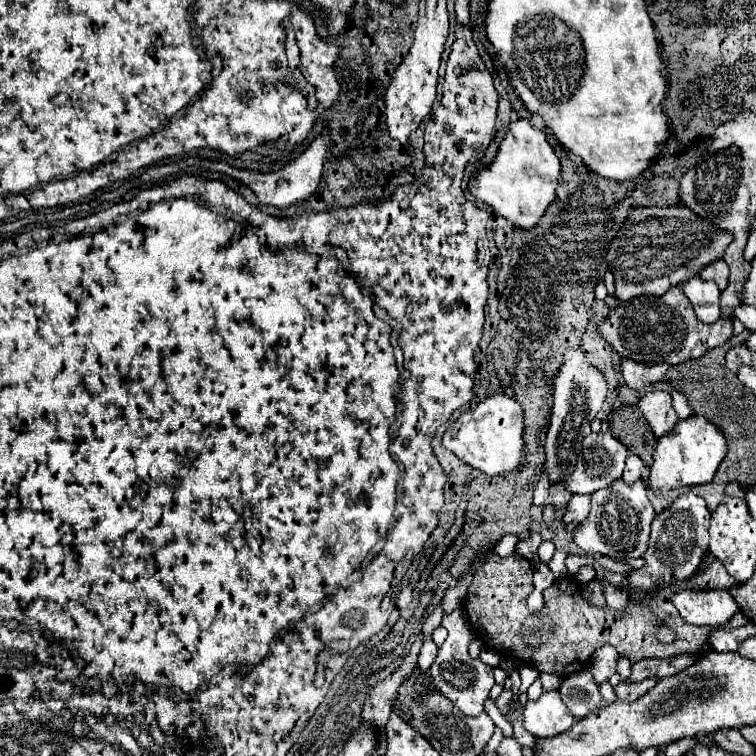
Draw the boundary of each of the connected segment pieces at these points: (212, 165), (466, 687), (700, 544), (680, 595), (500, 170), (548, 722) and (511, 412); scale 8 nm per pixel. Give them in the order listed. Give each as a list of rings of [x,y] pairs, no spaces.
[[[322,132],[302,154],[298,154],[290,164],[286,164],[282,170],[278,170],[276,174],[262,174],[262,172],[252,172],[252,170],[238,170],[238,168],[232,168],[225,161],[212,161],[204,160],[206,172],[219,172],[223,175],[232,176],[234,180],[242,182],[244,186],[248,186],[256,196],[258,196],[258,202],[260,204],[266,204],[266,206],[276,206],[276,208],[288,208],[296,202],[304,202],[308,200],[314,190],[318,188],[318,182],[320,182],[320,174],[322,174],[322,164],[324,164],[324,158],[326,158],[326,146],[328,146],[328,134]]]
[[[456,610],[450,612],[446,618],[442,618],[442,626],[448,630],[448,638],[446,642],[440,646],[438,656],[434,660],[434,664],[430,666],[428,674],[434,680],[434,686],[448,698],[452,700],[452,704],[462,710],[466,716],[476,716],[484,710],[484,700],[488,698],[490,688],[494,686],[494,676],[492,676],[492,666],[483,662],[472,662],[470,654],[468,654],[468,642],[470,642],[470,626],[468,620],[464,618],[464,612]]]
[[[692,492],[682,494],[670,508],[666,508],[662,514],[658,514],[652,522],[652,534],[650,544],[644,554],[646,566],[632,572],[628,576],[628,592],[634,598],[642,598],[644,592],[652,594],[656,586],[666,586],[674,582],[682,582],[696,574],[706,550],[708,550],[708,524],[710,524],[710,510],[706,506],[706,500],[700,496],[694,496]]]
[[[682,590],[672,596],[672,604],[688,624],[710,628],[724,626],[738,612],[738,604],[725,590]]]
[[[522,118],[510,122],[508,132],[498,146],[498,154],[486,168],[478,170],[468,180],[468,190],[478,200],[492,206],[496,214],[510,220],[514,226],[530,230],[540,220],[548,204],[552,204],[552,200],[556,198],[558,176],[560,160],[548,144],[546,134],[542,130],[532,128],[530,122]]]
[[[544,690],[538,700],[528,700],[524,706],[524,726],[536,738],[558,736],[572,724],[574,716],[570,710],[564,710],[558,690]]]
[[[494,394],[486,398],[484,402],[478,402],[476,408],[464,410],[454,424],[444,432],[442,444],[444,448],[452,450],[464,464],[488,474],[488,476],[498,476],[498,474],[508,474],[512,472],[524,454],[524,424],[522,424],[524,412],[520,406],[516,406],[514,398],[506,394]]]

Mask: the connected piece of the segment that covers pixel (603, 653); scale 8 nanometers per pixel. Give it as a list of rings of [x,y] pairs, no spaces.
[[[614,646],[598,648],[590,662],[590,672],[594,674],[594,680],[598,684],[606,682],[616,672],[616,662],[618,662],[618,650]]]

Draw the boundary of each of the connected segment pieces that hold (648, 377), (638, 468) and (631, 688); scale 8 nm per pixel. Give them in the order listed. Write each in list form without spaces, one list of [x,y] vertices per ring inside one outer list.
[[[622,358],[620,362],[620,372],[624,382],[634,388],[634,390],[644,390],[644,386],[652,386],[654,382],[662,380],[664,374],[668,372],[668,364],[656,364],[656,366],[644,366],[634,360]]]
[[[628,452],[628,458],[626,458],[626,468],[624,468],[624,474],[622,474],[624,482],[626,482],[626,484],[638,482],[638,480],[642,478],[642,466],[644,466],[644,462],[642,462],[636,454]]]
[[[644,680],[644,682],[640,682],[640,684],[620,682],[620,684],[614,688],[614,692],[616,692],[616,696],[618,696],[620,700],[624,700],[624,702],[634,702],[634,700],[638,700],[640,696],[644,696],[654,684],[656,684],[656,680]]]

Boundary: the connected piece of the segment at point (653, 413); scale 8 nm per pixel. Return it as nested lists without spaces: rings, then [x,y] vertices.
[[[658,390],[646,392],[638,400],[636,408],[642,412],[644,420],[648,422],[656,438],[664,436],[678,422],[678,416],[672,408],[672,396],[668,392],[658,392]]]

